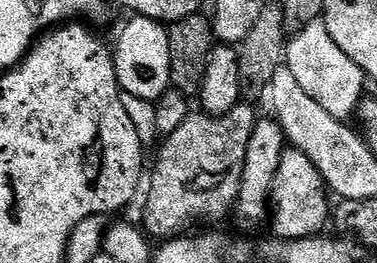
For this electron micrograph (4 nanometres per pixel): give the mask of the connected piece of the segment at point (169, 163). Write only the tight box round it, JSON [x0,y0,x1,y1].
[143,104,259,241]

